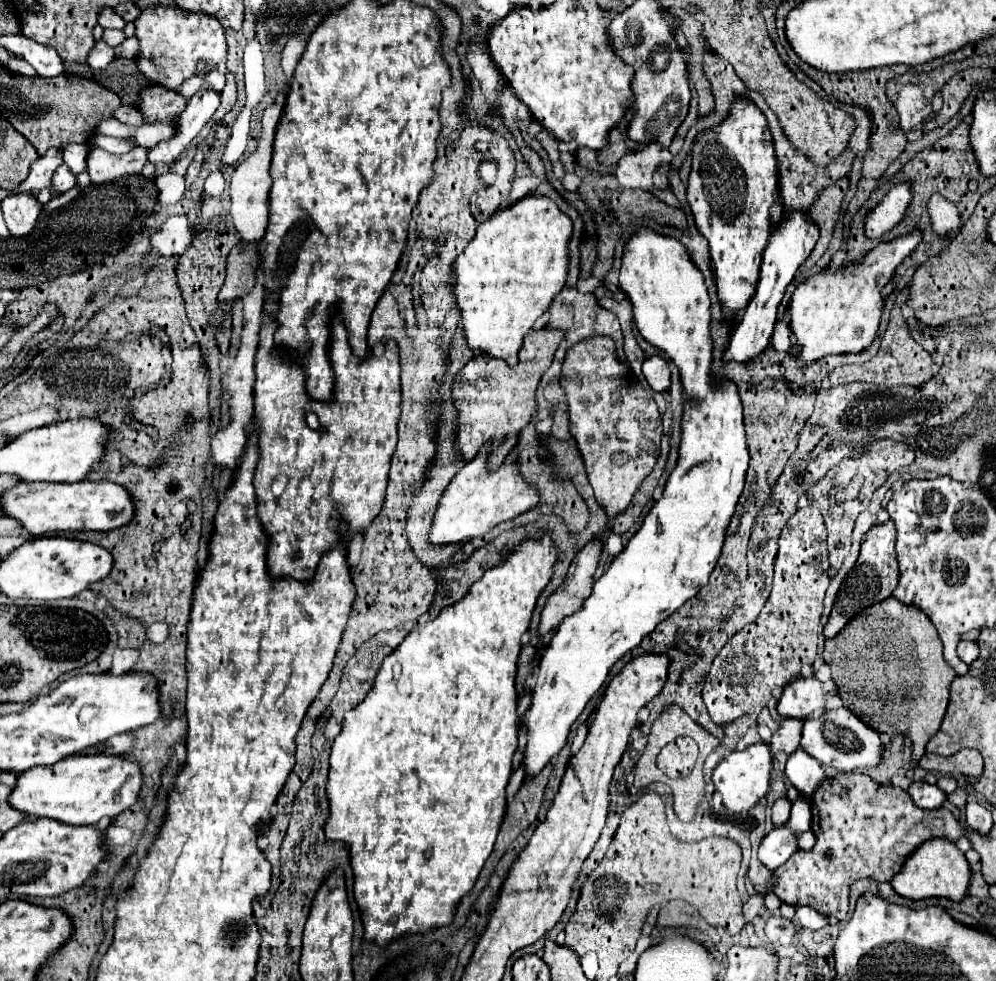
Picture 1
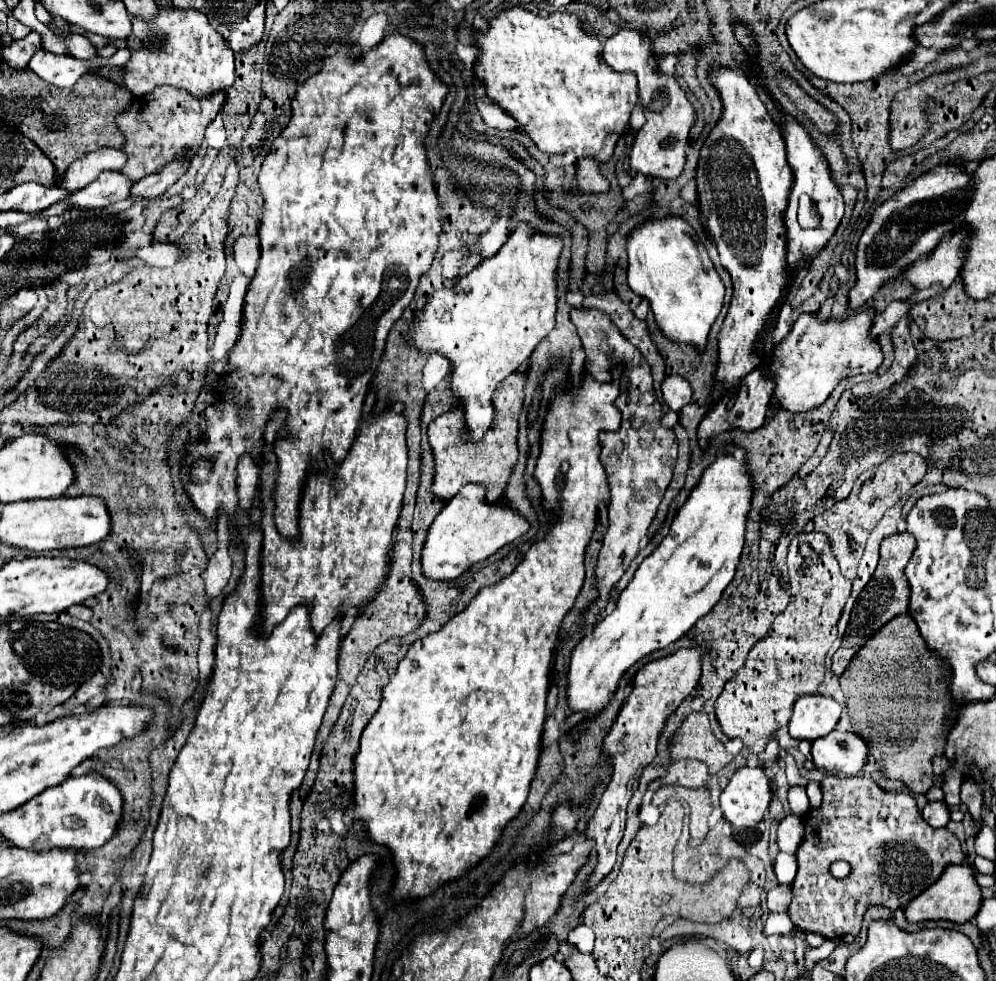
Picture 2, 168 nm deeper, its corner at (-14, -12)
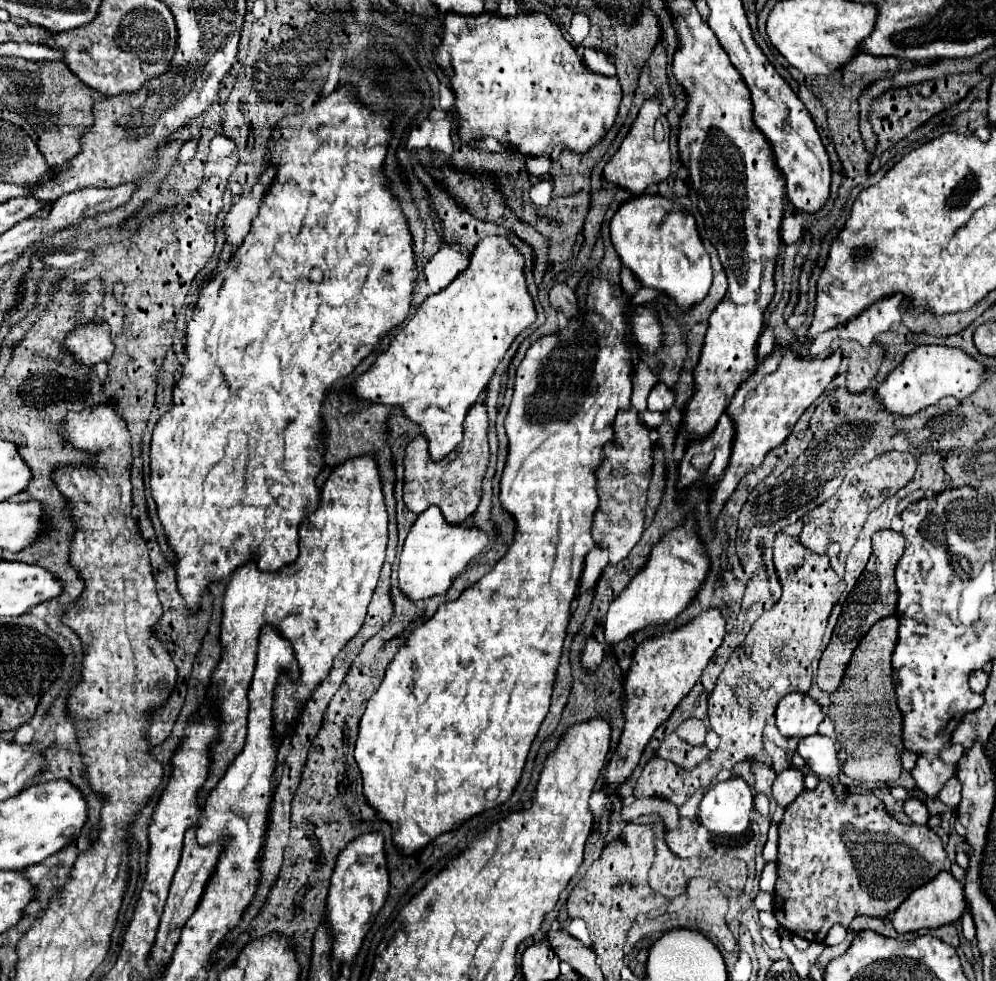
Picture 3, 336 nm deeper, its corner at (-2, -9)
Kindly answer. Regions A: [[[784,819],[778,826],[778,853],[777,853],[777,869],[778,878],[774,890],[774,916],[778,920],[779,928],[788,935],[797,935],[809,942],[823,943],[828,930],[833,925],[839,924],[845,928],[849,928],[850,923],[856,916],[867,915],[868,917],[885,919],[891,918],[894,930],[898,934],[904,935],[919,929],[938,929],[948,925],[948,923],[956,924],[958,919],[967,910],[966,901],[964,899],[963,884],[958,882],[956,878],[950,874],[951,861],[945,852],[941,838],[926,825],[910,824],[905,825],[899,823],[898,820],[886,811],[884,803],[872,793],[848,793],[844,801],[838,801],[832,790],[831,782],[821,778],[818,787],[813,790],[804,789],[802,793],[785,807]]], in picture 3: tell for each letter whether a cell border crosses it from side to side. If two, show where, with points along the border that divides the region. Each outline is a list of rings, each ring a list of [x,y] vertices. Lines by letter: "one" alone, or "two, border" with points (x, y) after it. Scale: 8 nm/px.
A: two, border (948, 872), (946, 870), (941, 871), (930, 881), (916, 888), (890, 916)

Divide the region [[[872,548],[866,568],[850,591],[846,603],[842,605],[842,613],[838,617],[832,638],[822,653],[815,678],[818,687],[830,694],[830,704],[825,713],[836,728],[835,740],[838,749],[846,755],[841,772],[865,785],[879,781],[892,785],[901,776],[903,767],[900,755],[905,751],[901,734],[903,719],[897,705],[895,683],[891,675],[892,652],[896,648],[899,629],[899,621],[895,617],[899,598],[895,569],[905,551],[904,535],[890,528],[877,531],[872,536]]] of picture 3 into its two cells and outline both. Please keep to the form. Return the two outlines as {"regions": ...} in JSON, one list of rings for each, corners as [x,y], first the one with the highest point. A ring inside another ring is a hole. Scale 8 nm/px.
{"regions":[[[[890,528],[877,531],[872,536],[872,548],[868,564],[858,578],[858,582],[855,583],[853,590],[850,591],[846,603],[842,605],[842,613],[838,617],[832,638],[819,661],[815,677],[816,683],[822,691],[828,694],[834,693],[838,689],[846,668],[850,664],[853,651],[856,650],[856,646],[868,634],[871,627],[875,626],[876,622],[896,614],[899,593],[895,583],[895,569],[905,551],[904,535],[902,532],[897,533]]],[[[895,615],[888,616],[871,627],[853,651],[842,682],[830,694],[830,704],[825,709],[826,716],[836,728],[838,749],[846,755],[841,772],[865,785],[879,781],[892,785],[900,778],[903,770],[900,758],[905,751],[901,734],[903,719],[891,675],[892,652],[896,648],[898,629],[899,621]]]]}

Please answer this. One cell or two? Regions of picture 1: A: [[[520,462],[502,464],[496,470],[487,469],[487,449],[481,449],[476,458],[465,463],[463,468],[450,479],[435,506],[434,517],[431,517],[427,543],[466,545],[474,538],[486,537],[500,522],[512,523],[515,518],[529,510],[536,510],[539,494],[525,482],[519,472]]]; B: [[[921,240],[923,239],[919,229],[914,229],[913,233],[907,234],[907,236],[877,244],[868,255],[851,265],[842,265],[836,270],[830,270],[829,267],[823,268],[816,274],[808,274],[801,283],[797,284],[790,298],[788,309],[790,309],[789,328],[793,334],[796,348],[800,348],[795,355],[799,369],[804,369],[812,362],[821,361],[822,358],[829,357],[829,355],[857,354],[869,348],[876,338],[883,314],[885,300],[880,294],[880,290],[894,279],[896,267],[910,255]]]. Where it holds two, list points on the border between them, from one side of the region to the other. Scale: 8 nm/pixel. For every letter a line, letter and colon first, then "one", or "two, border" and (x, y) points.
A: one
B: one

